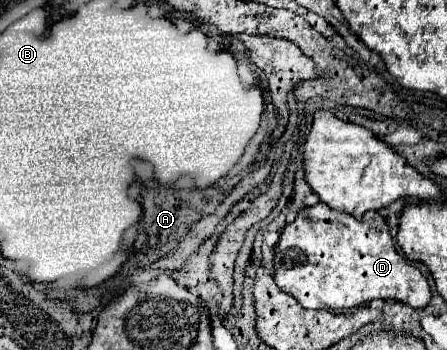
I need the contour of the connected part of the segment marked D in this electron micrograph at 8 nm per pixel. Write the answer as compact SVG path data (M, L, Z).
M323 202L311 208L303 208L297 214L297 218L283 228L273 260L275 260L273 276L277 286L287 294L291 294L303 308L347 310L363 306L373 298L383 298L383 300L403 302L415 310L421 310L431 300L431 288L425 274L397 252L389 226L379 212L369 212L365 214L363 220L357 220L347 212L331 210Z

